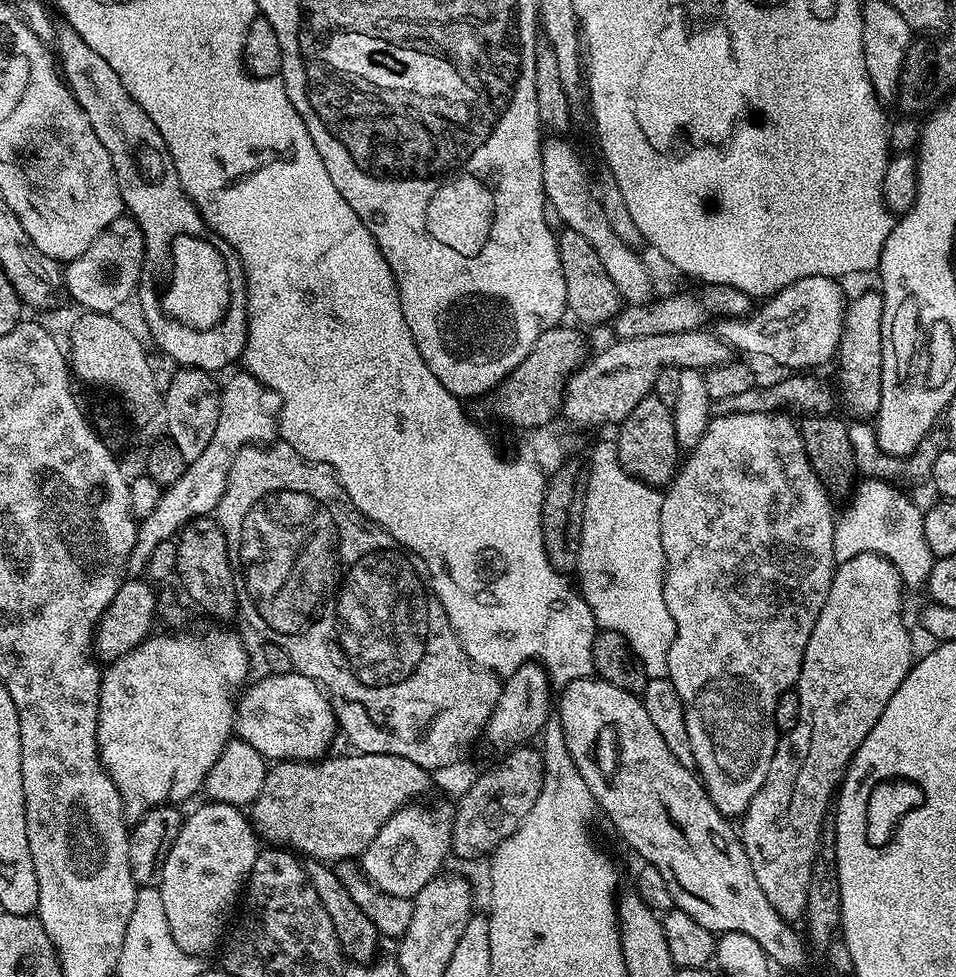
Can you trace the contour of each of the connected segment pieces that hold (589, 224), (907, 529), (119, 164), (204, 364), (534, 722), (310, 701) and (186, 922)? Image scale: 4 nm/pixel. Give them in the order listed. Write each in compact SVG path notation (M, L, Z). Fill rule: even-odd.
M562 136L547 137L540 147L542 184L545 201L554 210L564 228L582 235L602 261L607 277L617 287L627 305L647 304L653 297L650 274L641 258L618 236L601 202L592 196L586 168L571 144Z
M871 477L861 479L855 485L846 510L836 520L834 556L837 563L862 553L883 556L895 566L905 587L923 587L934 563L925 540L924 512L899 490L893 483Z
M60 26L54 32L54 50L58 55L58 66L62 71L64 83L72 91L73 98L82 106L86 118L90 118L90 126L94 126L94 134L98 134L98 142L106 146L106 154L110 154L110 162L114 162L114 174L118 178L118 190L122 194L122 202L127 215L138 222L144 235L144 252L164 252L164 244L168 244L168 232L172 232L172 224L192 224L198 230L205 227L200 211L192 203L192 199L184 193L182 182L178 178L178 170L168 153L166 142L162 142L162 134L158 134L158 126L150 122L146 110L130 98L126 86L122 86L122 78L114 74L114 66L102 58L82 42L82 38L67 26Z
M232 258L227 261L228 276L231 280L231 300L228 311L219 324L208 329L196 328L188 332L188 328L180 328L180 324L168 324L160 312L156 312L156 296L152 296L152 288L142 280L138 285L138 300L140 296L140 312L148 323L148 332L152 340L177 365L185 368L200 368L204 372L219 373L219 368L241 359L244 354L244 344L248 341L248 310L246 307L246 281L242 275L240 261Z
M529 662L518 666L518 670L514 670L514 674L507 676L501 683L500 697L486 725L489 742L501 750L527 745L531 736L539 737L543 733L544 725L550 718L548 706L551 702L553 705L554 685L543 664Z
M295 670L286 674L263 675L236 702L235 735L258 750L266 760L321 759L334 736L338 734L338 721L331 699L315 680Z
M207 802L201 808L183 817L178 838L174 838L174 846L170 846L170 854L166 854L166 862L162 866L162 874L158 881L158 891L164 923L168 926L168 935L172 943L177 944L185 956L203 957L216 943L219 945L220 931L224 928L224 915L232 908L232 903L241 899L248 883L248 876L256 861L258 851L258 834L252 826L251 819L244 816L235 804L217 804Z

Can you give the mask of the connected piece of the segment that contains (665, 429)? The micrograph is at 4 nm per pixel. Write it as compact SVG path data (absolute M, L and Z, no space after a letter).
M649 394L630 410L630 414L618 426L620 432L614 436L614 443L618 450L618 462L627 472L644 484L651 484L653 488L663 489L671 484L676 474L678 463L681 461L681 449L675 438L675 418L673 409L663 404L654 394Z

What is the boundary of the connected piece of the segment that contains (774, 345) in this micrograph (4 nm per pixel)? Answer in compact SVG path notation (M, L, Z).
M811 276L802 278L790 286L786 286L781 292L775 292L767 297L760 309L751 314L739 318L724 318L714 331L729 348L737 353L746 352L749 357L766 354L773 357L790 370L816 370L819 364L824 364L828 359L837 355L840 347L840 337L844 335L844 310L846 307L846 295L839 288L837 281L830 276Z

